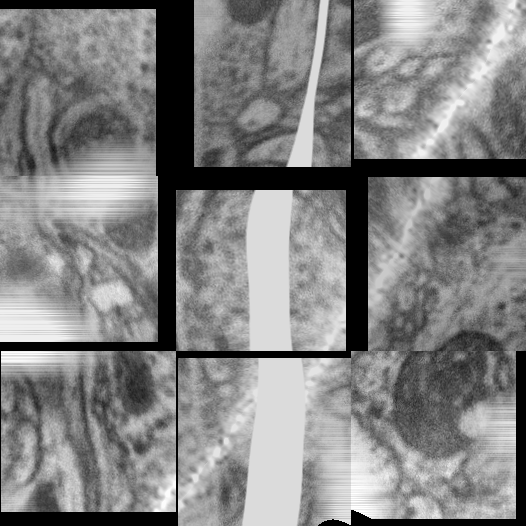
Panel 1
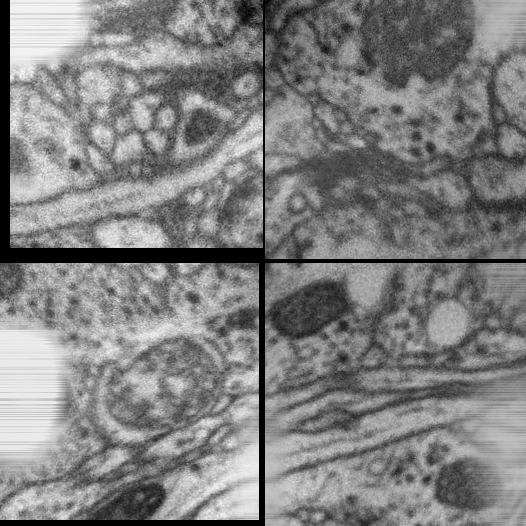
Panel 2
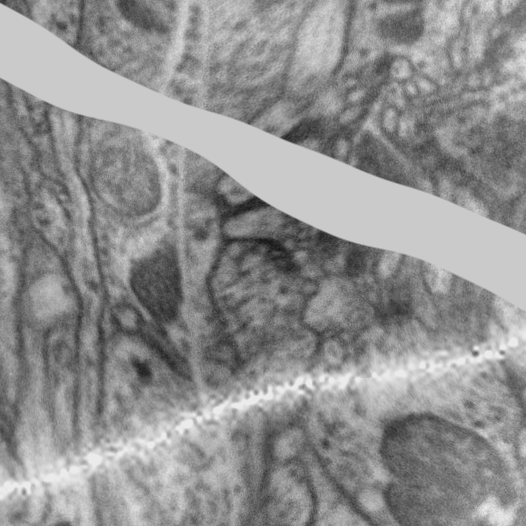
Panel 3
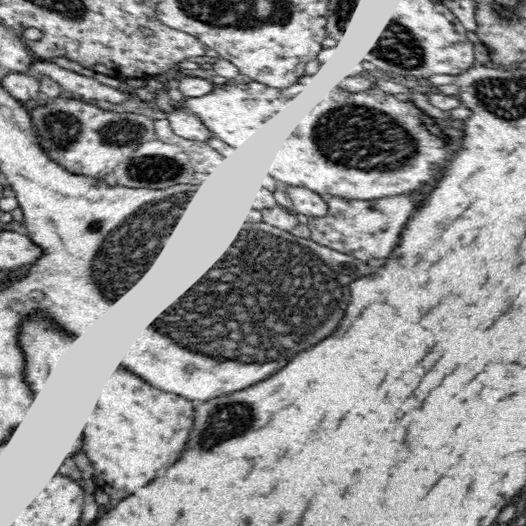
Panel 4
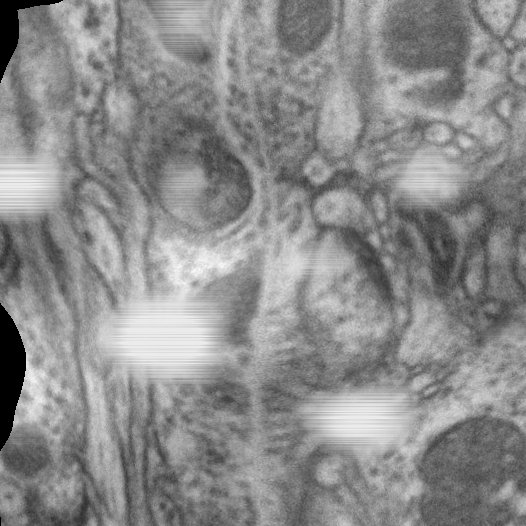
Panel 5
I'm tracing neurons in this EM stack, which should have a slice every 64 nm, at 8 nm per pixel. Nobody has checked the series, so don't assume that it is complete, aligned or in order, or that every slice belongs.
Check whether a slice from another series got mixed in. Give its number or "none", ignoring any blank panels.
4

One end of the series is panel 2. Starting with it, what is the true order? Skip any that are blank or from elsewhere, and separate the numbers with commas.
2, 5, 3, 1

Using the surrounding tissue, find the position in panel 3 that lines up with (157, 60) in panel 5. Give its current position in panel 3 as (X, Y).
(116, 28)

